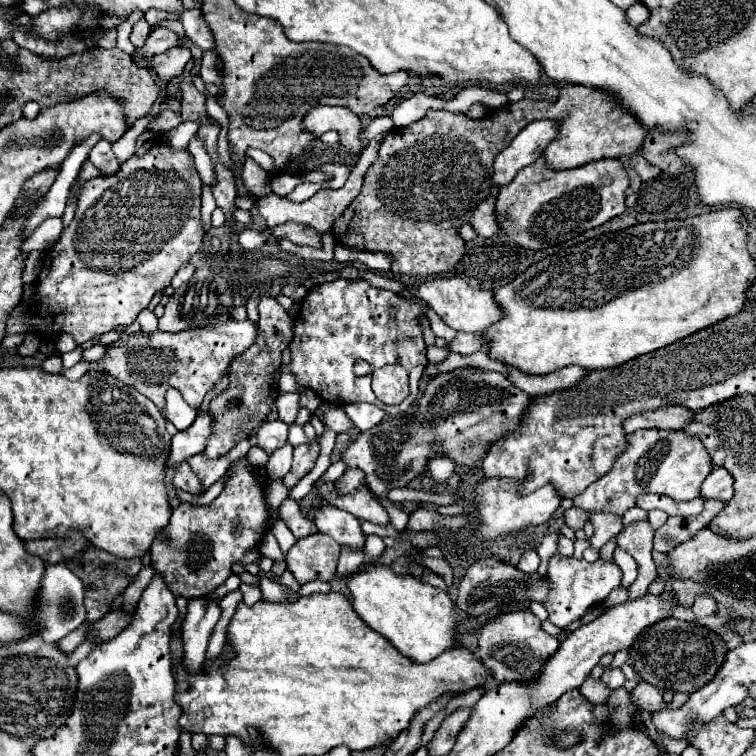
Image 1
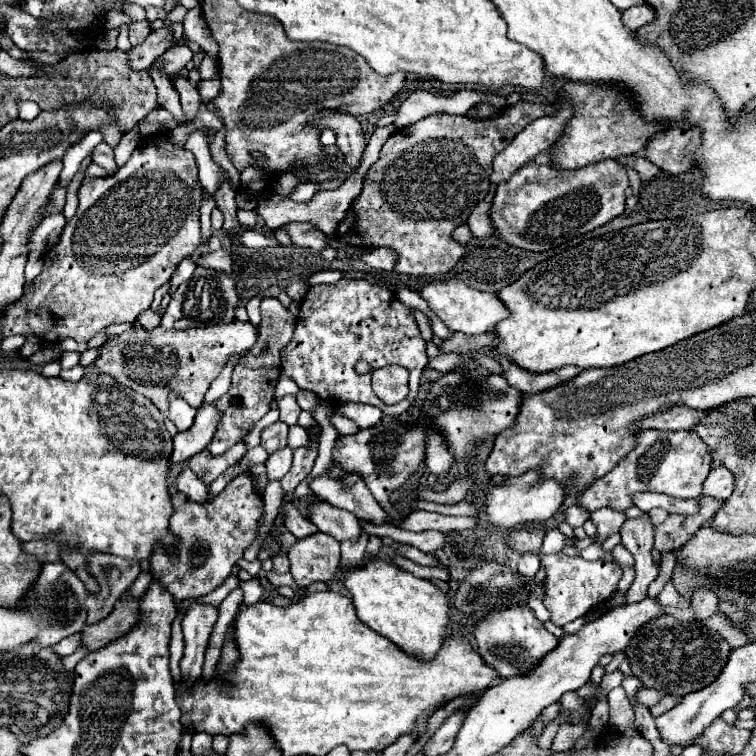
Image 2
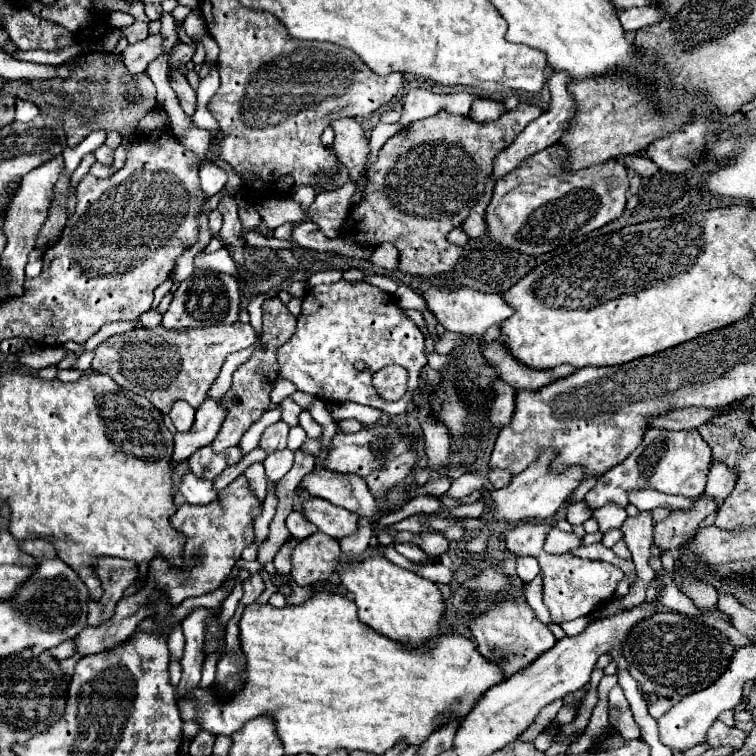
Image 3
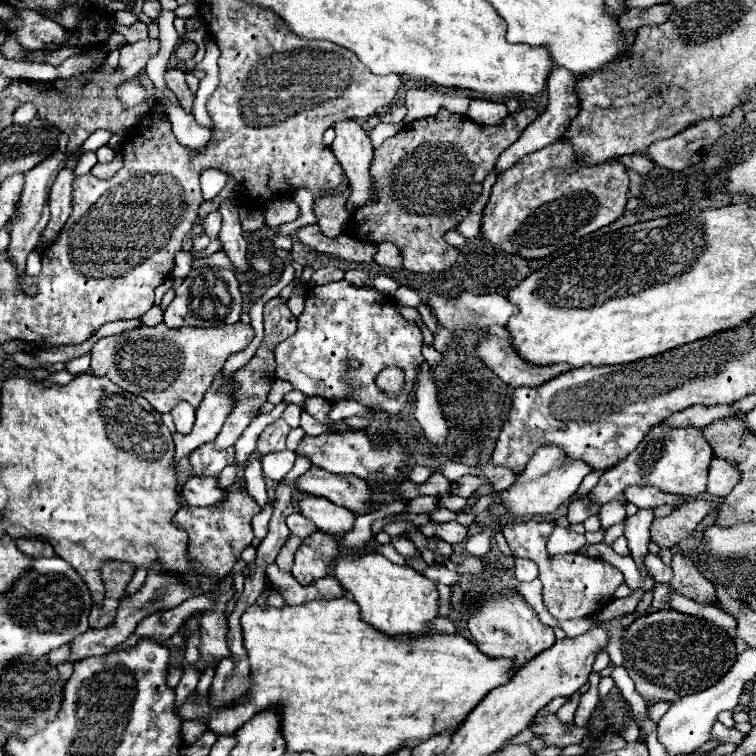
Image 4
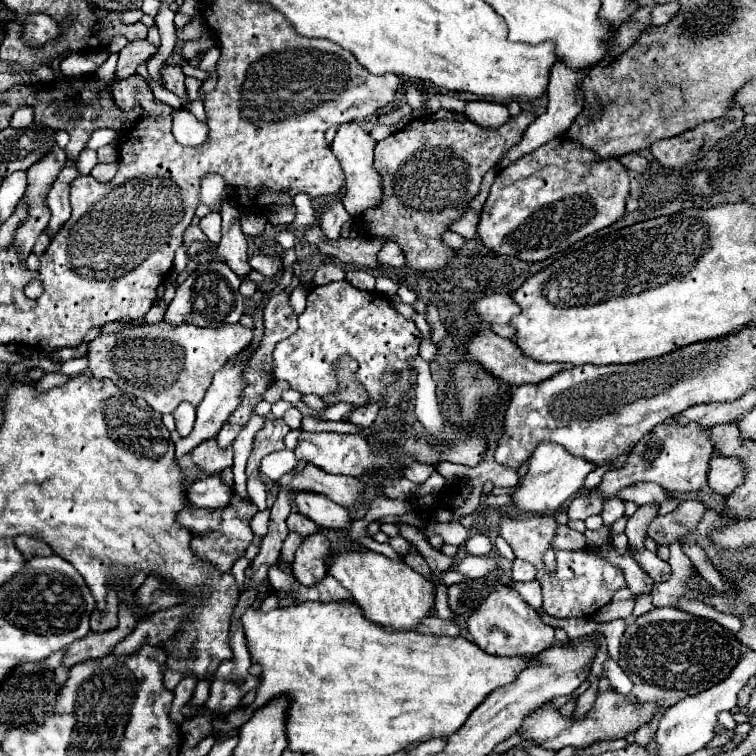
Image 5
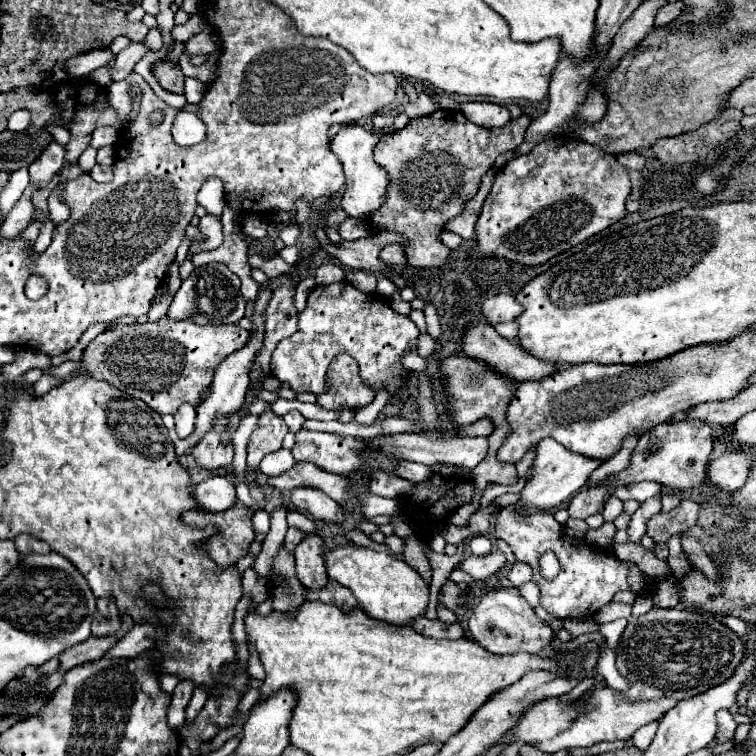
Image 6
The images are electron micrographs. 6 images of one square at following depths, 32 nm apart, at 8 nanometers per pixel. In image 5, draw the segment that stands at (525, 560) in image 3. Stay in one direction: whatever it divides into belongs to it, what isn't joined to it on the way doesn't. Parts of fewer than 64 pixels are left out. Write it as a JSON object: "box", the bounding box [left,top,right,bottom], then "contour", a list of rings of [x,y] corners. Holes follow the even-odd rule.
{"box":[512,558,536,582],"contour":[[[516,558],[514,564],[512,564],[512,578],[514,578],[516,582],[534,580],[534,578],[536,578],[536,568],[534,568],[534,564],[528,564],[528,562]]]}

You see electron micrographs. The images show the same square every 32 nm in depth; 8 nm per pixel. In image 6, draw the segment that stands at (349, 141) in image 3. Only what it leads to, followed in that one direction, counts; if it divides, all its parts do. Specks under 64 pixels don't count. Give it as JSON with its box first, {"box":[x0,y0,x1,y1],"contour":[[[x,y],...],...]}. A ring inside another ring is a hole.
{"box":[330,124,388,218],"contour":[[[358,124],[342,126],[342,130],[331,140],[330,148],[342,162],[342,168],[346,174],[346,188],[344,188],[344,196],[340,204],[352,218],[366,218],[370,212],[378,210],[380,204],[384,202],[388,174],[372,158],[372,150],[376,144],[378,144],[378,138],[372,132],[366,132]]]}

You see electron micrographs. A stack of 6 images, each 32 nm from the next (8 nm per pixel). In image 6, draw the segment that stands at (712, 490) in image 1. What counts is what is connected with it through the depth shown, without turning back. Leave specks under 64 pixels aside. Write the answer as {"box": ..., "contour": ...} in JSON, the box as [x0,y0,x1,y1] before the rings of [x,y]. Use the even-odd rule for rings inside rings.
{"box":[708,452,754,494],"contour":[[[724,452],[720,458],[710,462],[708,468],[708,480],[710,484],[720,490],[732,494],[736,488],[740,488],[750,472],[750,464],[754,460],[752,452]]]}

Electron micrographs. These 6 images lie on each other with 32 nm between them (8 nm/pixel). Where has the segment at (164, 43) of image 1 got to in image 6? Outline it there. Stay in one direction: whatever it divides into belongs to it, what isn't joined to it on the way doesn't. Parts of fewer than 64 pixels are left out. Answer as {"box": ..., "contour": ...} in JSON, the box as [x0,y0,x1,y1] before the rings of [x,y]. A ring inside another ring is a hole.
{"box":[112,42,152,82],"contour":[[[132,42],[124,50],[120,50],[116,56],[116,64],[112,68],[112,80],[118,82],[118,80],[124,80],[128,74],[132,74],[138,60],[142,60],[148,52],[152,50],[144,42]]]}

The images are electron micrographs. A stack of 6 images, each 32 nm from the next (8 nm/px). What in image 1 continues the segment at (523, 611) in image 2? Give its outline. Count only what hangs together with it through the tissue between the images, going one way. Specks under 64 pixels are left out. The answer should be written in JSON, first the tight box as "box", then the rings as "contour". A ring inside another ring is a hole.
{"box":[478,610,560,684],"contour":[[[530,610],[502,614],[492,622],[488,622],[478,632],[478,648],[482,664],[492,672],[492,678],[498,684],[512,680],[534,682],[542,666],[546,664],[548,656],[552,656],[552,652],[556,652],[558,646],[560,646],[558,640],[540,628],[540,620]]]}

